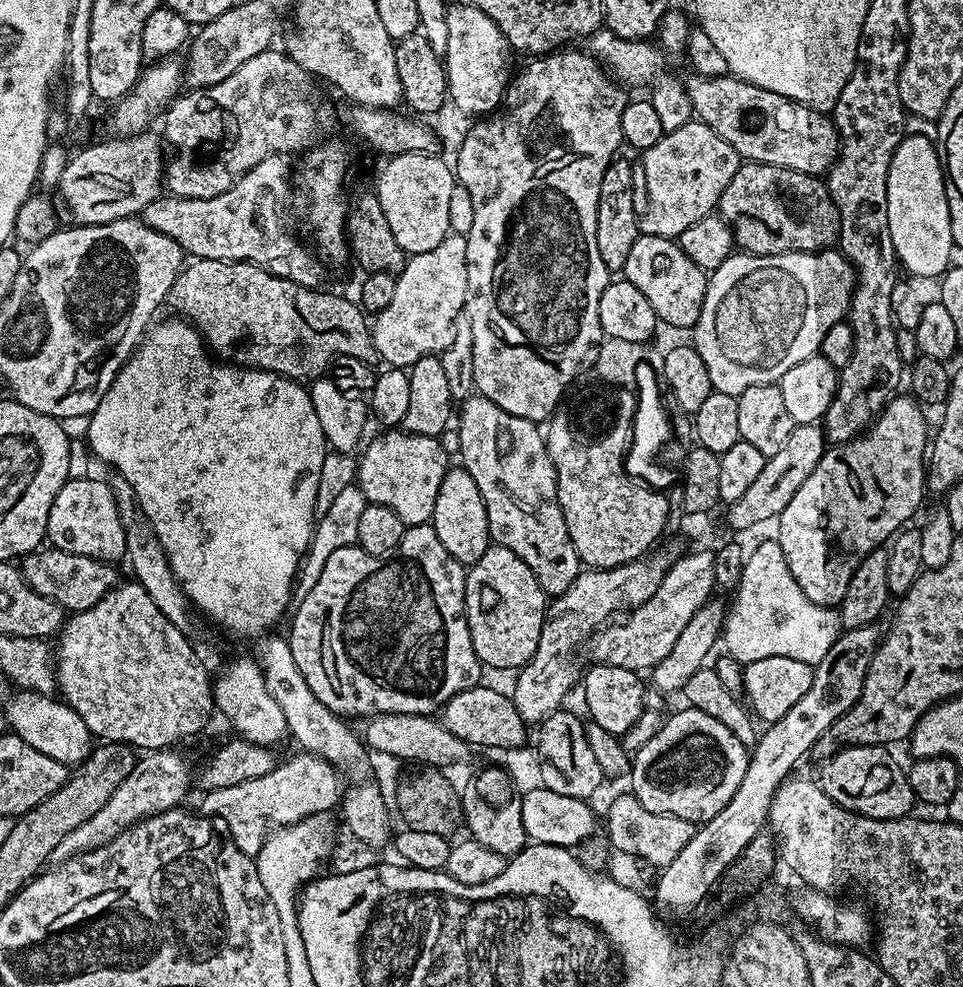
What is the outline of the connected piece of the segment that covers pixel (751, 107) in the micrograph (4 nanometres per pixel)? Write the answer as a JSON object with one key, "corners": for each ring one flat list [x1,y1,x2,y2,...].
{"corners":[[731,74,723,76,689,75,686,80,692,99,692,111,701,124,710,126,718,138,730,142,745,161,754,164,782,166,798,170,798,174,823,177,840,152,840,139,836,125,825,113,805,104,762,90]]}

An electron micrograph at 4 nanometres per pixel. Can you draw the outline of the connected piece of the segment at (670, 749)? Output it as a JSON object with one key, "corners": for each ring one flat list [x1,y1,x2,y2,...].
{"corners":[[689,706,682,708,669,720,667,717,658,734,631,757,630,791,646,810,686,818,699,826,714,818,734,797,742,774,746,774,750,752,722,722,702,710]]}

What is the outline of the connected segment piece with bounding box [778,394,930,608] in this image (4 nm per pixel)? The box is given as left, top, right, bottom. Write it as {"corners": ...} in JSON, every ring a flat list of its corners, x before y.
{"corners":[[893,395,888,405,872,423,871,428,861,432,848,444,825,447,818,466,814,466,810,478,798,486,794,498,778,518,778,539,782,554,786,554,786,566,794,574,794,582,802,586,802,594,818,606,836,608,850,586,858,562,881,546,887,545,897,532,920,508,926,497,926,453,930,448,930,428,924,421,925,409,911,395]]}

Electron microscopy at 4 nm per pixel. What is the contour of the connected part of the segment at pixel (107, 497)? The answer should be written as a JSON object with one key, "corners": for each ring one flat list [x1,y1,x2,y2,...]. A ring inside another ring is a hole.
{"corners":[[68,479,62,490,58,490,54,506,50,506,46,540,51,547,70,554,85,555,103,562,121,559,126,550,126,534,122,530,122,518,118,518,118,506,111,486,103,479]]}

